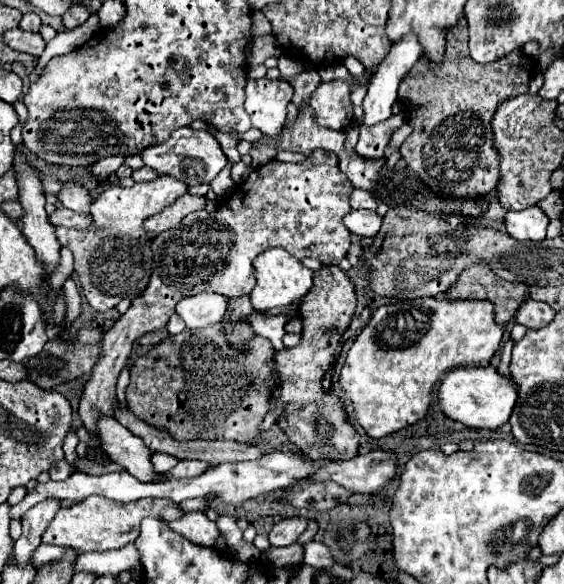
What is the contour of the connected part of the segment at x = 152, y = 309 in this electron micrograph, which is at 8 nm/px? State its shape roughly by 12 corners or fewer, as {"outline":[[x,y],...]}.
{"outline":[[338,157],[252,169],[150,241],[148,287],[100,341],[78,409],[114,413],[132,341],[180,299],[248,295],[272,247],[338,265]]}

